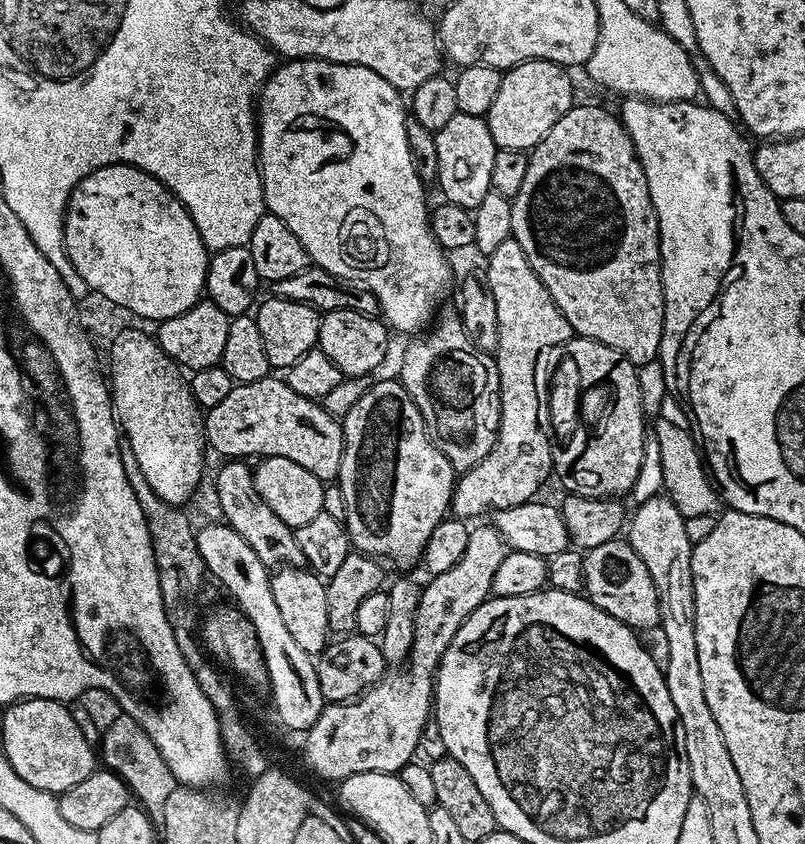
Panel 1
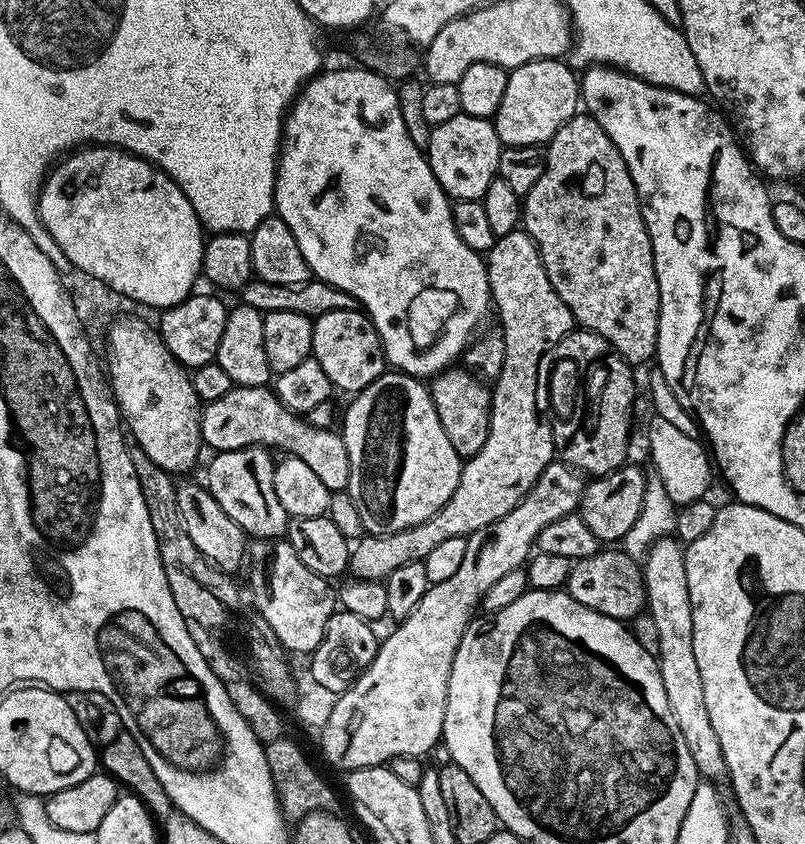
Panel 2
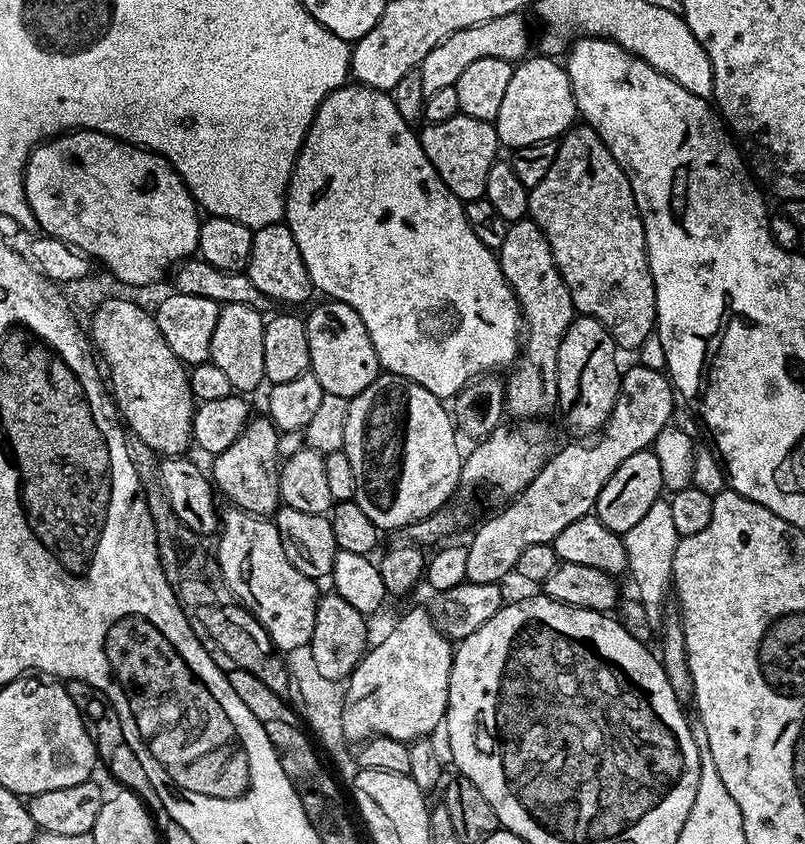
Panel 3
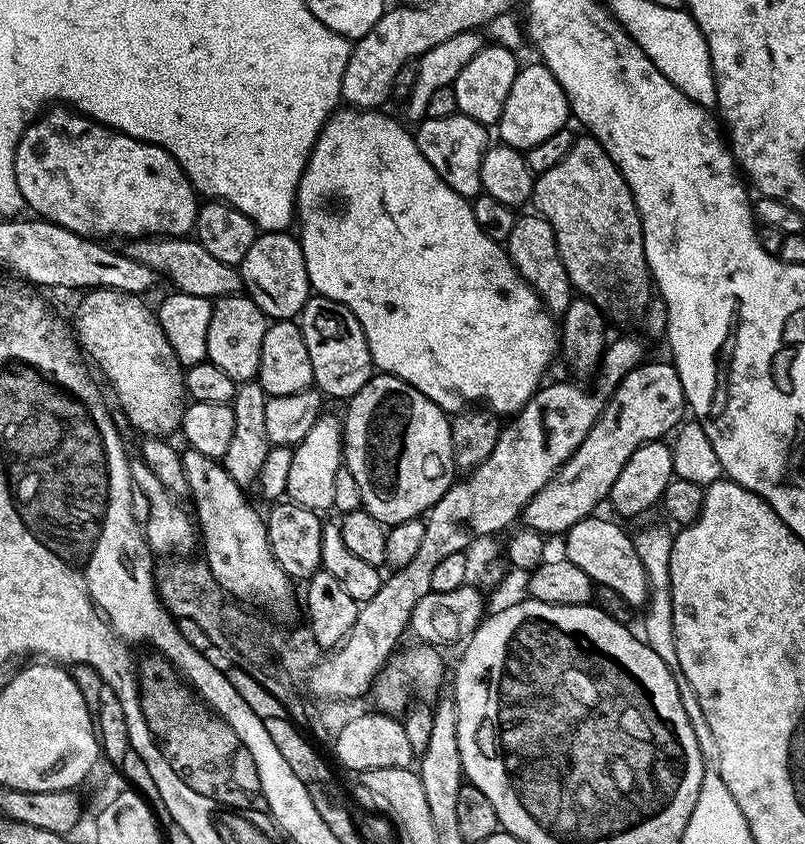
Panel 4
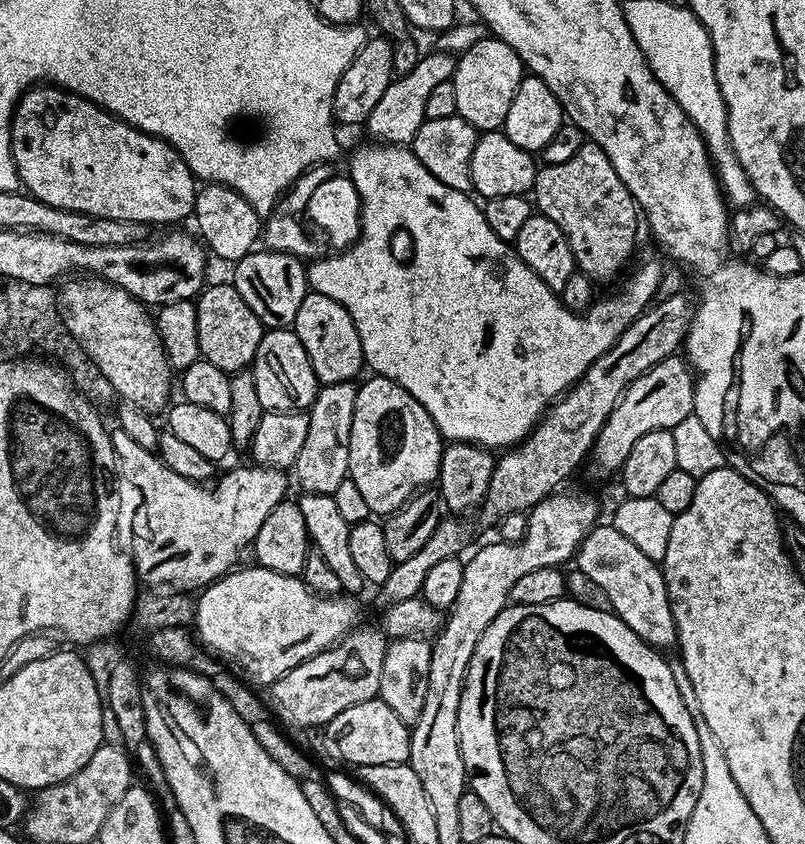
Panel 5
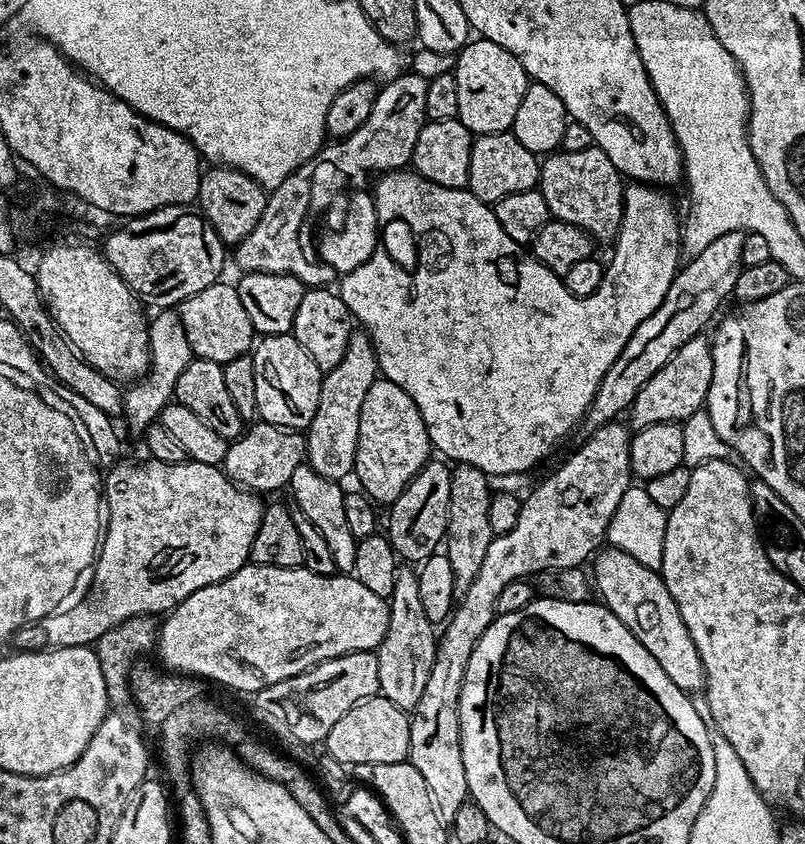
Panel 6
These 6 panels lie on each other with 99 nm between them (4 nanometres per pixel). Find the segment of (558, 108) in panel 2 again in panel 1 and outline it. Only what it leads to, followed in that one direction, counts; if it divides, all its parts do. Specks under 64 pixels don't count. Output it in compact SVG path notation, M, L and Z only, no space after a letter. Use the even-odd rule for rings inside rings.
M527 60L515 64L502 75L502 86L490 105L487 114L488 129L497 148L510 150L531 150L546 134L574 107L572 100L572 80L561 65L549 60Z

